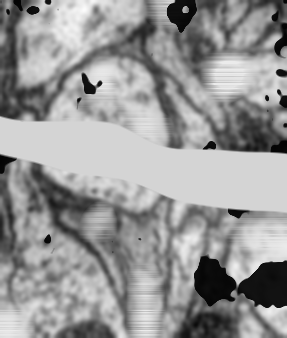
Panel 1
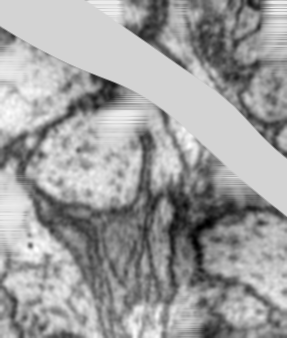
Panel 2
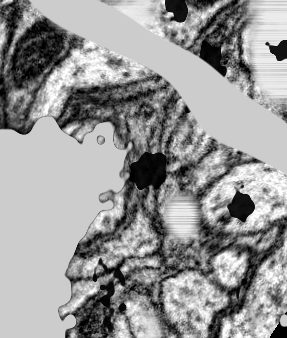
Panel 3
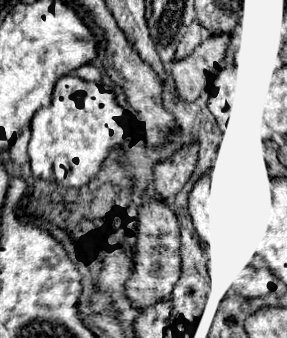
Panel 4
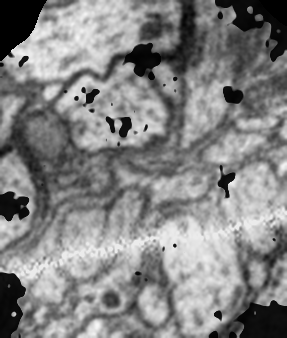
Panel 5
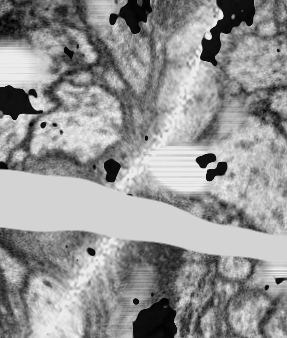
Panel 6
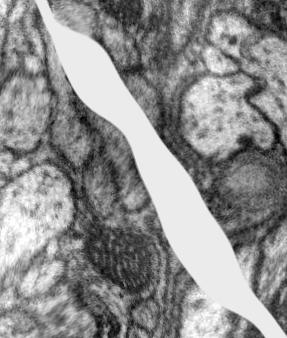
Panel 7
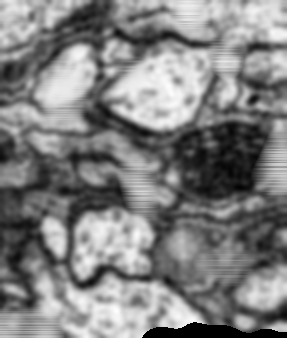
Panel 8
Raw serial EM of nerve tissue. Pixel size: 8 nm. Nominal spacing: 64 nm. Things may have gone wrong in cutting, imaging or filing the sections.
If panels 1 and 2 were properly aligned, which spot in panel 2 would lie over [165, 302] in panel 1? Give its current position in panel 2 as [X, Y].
[145, 323]

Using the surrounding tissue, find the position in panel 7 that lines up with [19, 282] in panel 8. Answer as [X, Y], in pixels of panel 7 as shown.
[254, 31]

